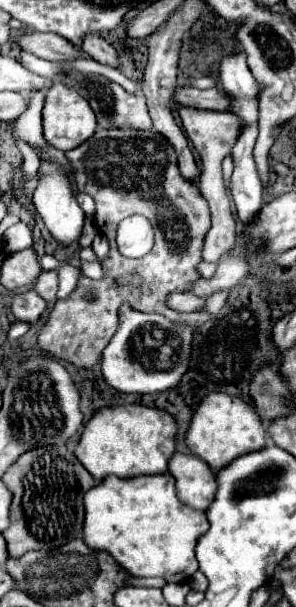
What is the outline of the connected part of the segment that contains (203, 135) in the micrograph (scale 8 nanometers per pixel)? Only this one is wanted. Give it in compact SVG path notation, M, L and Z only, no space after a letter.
M179 107L177 115L181 119L181 125L183 125L187 139L193 143L195 151L199 153L199 159L201 159L199 189L201 189L201 195L207 199L209 211L211 211L211 229L203 241L203 253L201 255L203 255L203 261L217 263L237 243L237 221L235 221L233 211L231 211L231 199L229 199L227 189L223 185L221 163L229 155L229 151L233 149L235 139L239 137L239 129L243 123L239 121L239 117L235 117L227 111L207 111L207 109L195 109L195 107Z

